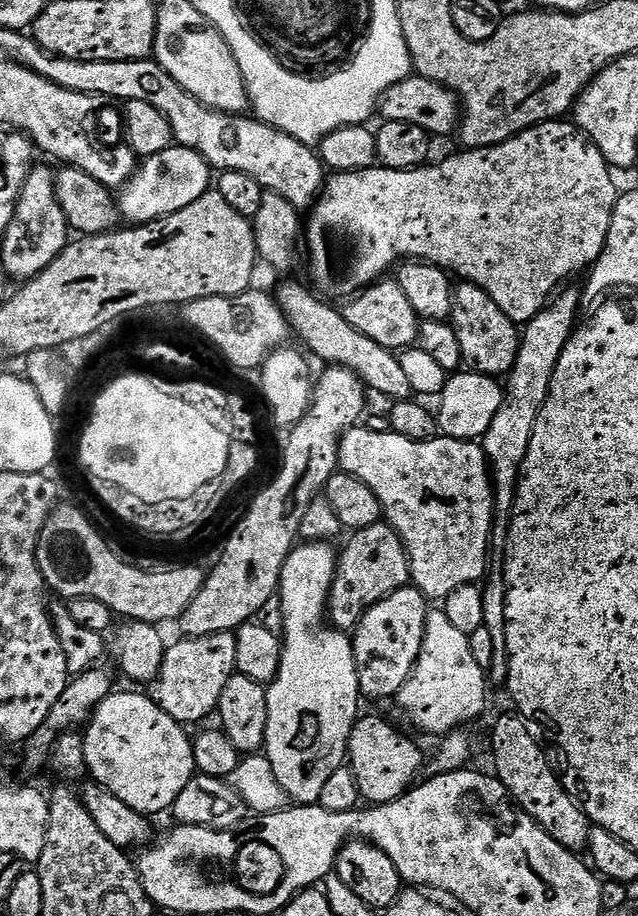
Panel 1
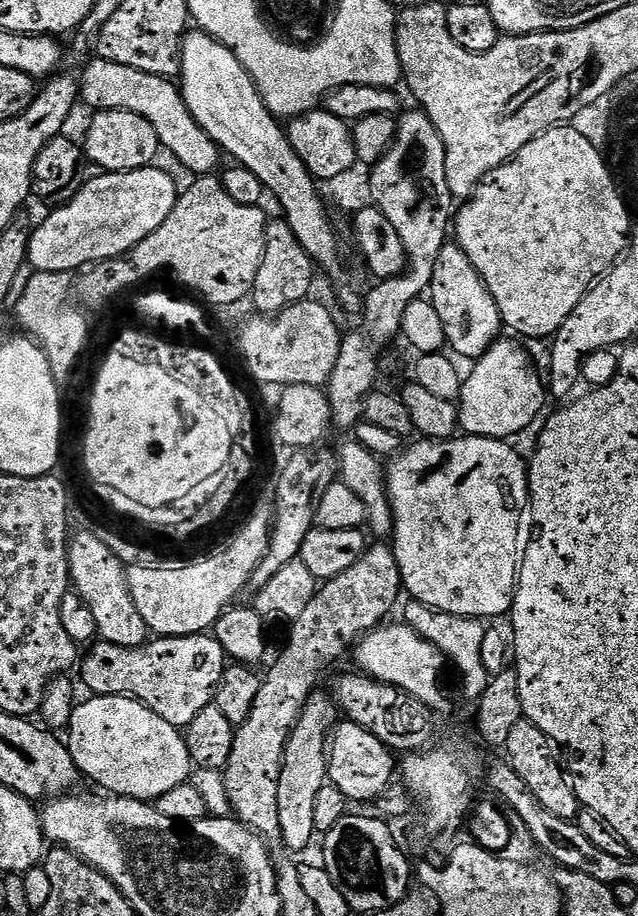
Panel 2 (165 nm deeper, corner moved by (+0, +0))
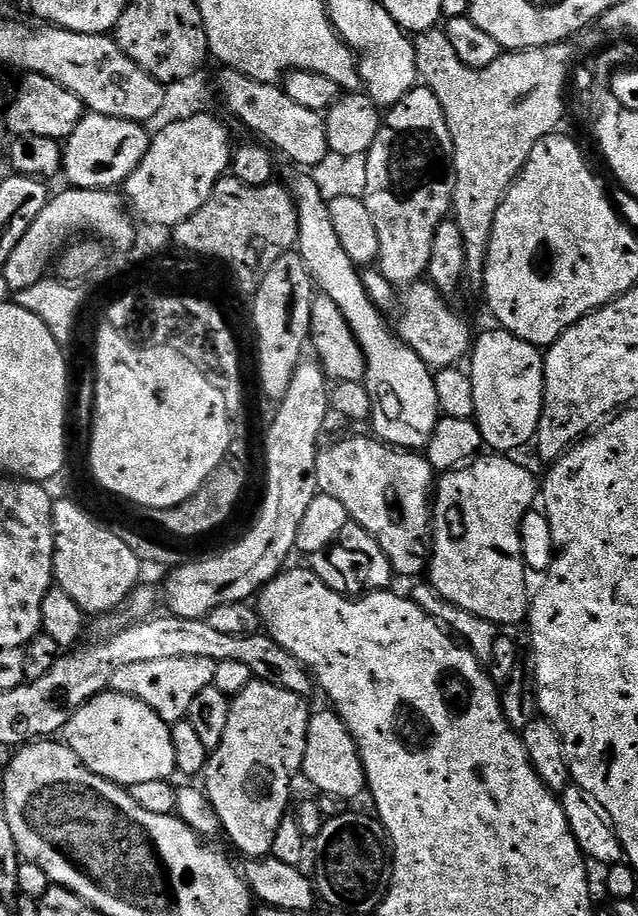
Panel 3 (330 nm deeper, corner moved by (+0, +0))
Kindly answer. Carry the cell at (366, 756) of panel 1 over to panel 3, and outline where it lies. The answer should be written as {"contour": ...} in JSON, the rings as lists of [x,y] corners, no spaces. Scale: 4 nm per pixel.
{"contour":[[[334,710],[327,711],[313,711],[309,715],[302,776],[318,791],[325,792],[328,796],[337,796],[340,800],[352,800],[355,796],[365,795],[366,792],[368,779],[364,773],[364,763],[358,746],[340,715]]]}

